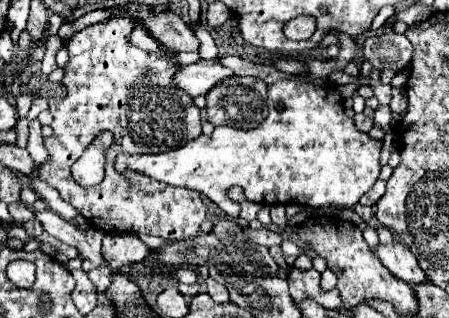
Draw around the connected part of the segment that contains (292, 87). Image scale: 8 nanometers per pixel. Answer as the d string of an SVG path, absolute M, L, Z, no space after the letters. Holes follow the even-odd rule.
M277 81L269 85L269 115L267 119L249 131L233 129L233 127L215 127L211 135L199 135L197 139L189 141L185 147L171 149L167 153L159 155L117 155L115 169L123 173L125 169L149 175L161 183L173 185L173 187L187 187L191 191L197 191L211 199L219 209L223 209L229 217L239 217L239 203L231 201L227 191L233 185L239 185L249 201L261 203L261 205L287 205L297 203L303 207L329 207L329 205L343 205L351 209L359 199L373 187L373 183L379 177L381 165L379 165L379 153L381 153L381 141L373 139L369 135L363 135L353 119L349 119L343 111L341 97L331 87L313 87L311 83L301 81ZM283 103L285 109L277 111L275 105Z

